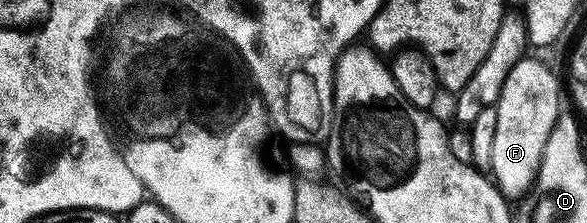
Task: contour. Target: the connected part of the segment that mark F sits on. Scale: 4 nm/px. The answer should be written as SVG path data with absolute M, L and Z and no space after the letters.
M524 57L512 67L504 81L504 89L500 89L496 104L496 137L492 140L492 169L489 174L498 190L510 201L520 198L529 187L531 190L535 186L542 164L544 145L556 125L560 110L557 77L540 60L530 58Z

